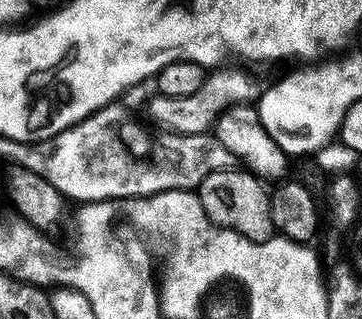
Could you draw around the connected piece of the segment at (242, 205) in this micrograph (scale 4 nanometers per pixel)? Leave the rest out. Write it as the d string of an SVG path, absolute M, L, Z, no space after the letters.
M235 167L226 169L225 172L215 172L210 174L205 180L200 183L198 195L204 203L208 217L219 224L222 228L229 228L239 234L239 236L249 236L251 240L266 240L273 235L272 227L277 227L278 220L274 215L274 200L264 187L265 181L261 177L247 171L239 170L236 172Z

